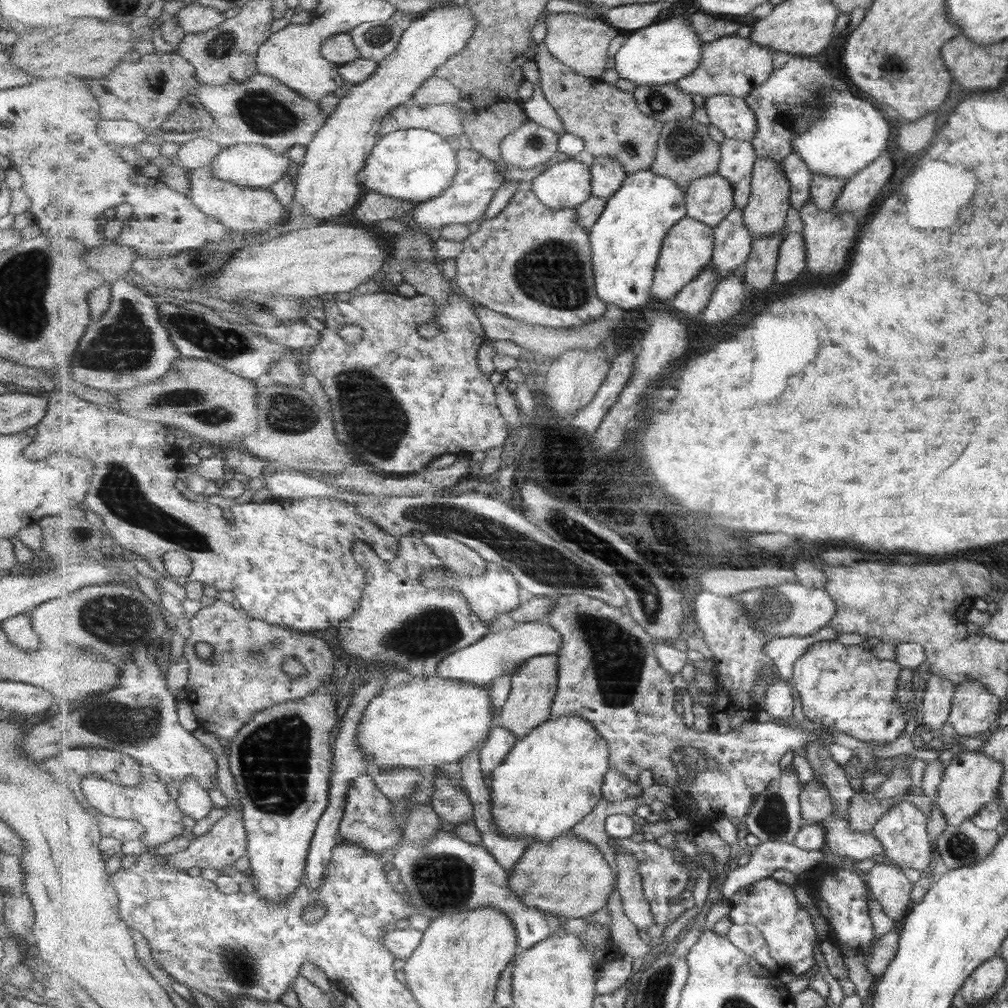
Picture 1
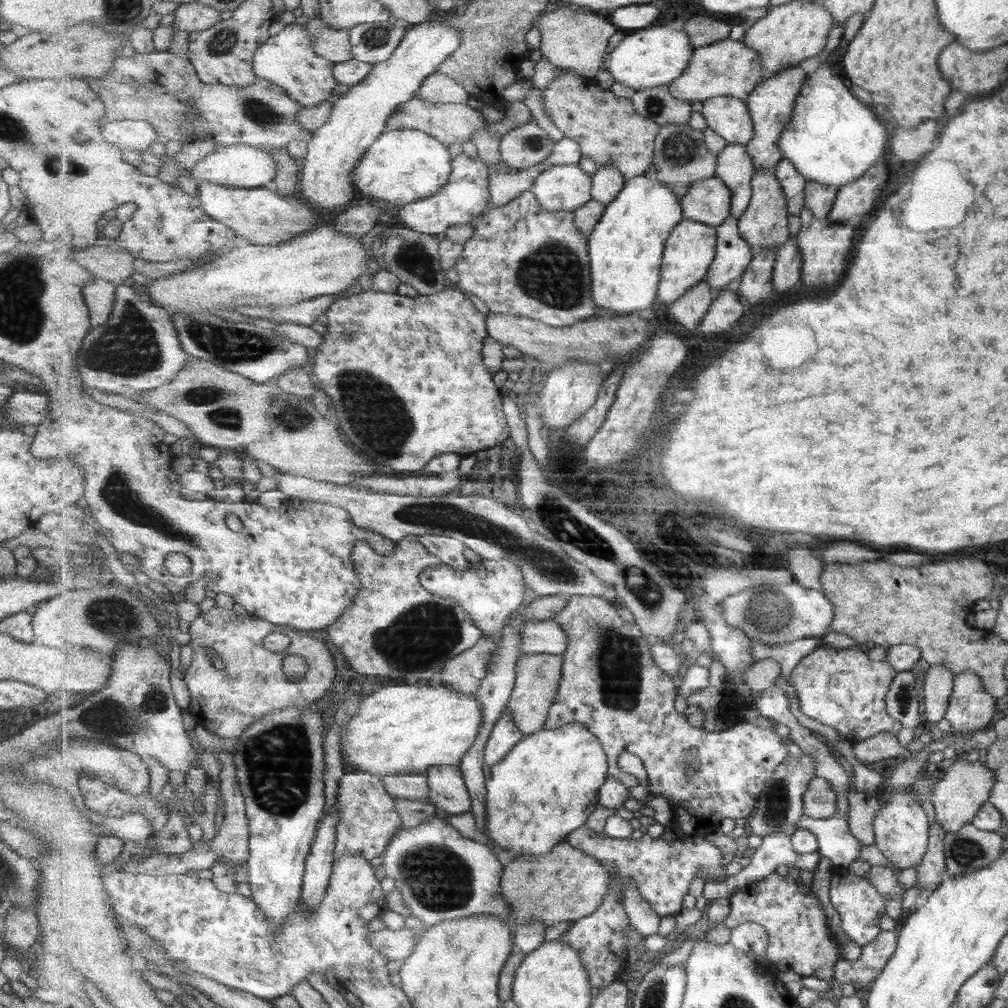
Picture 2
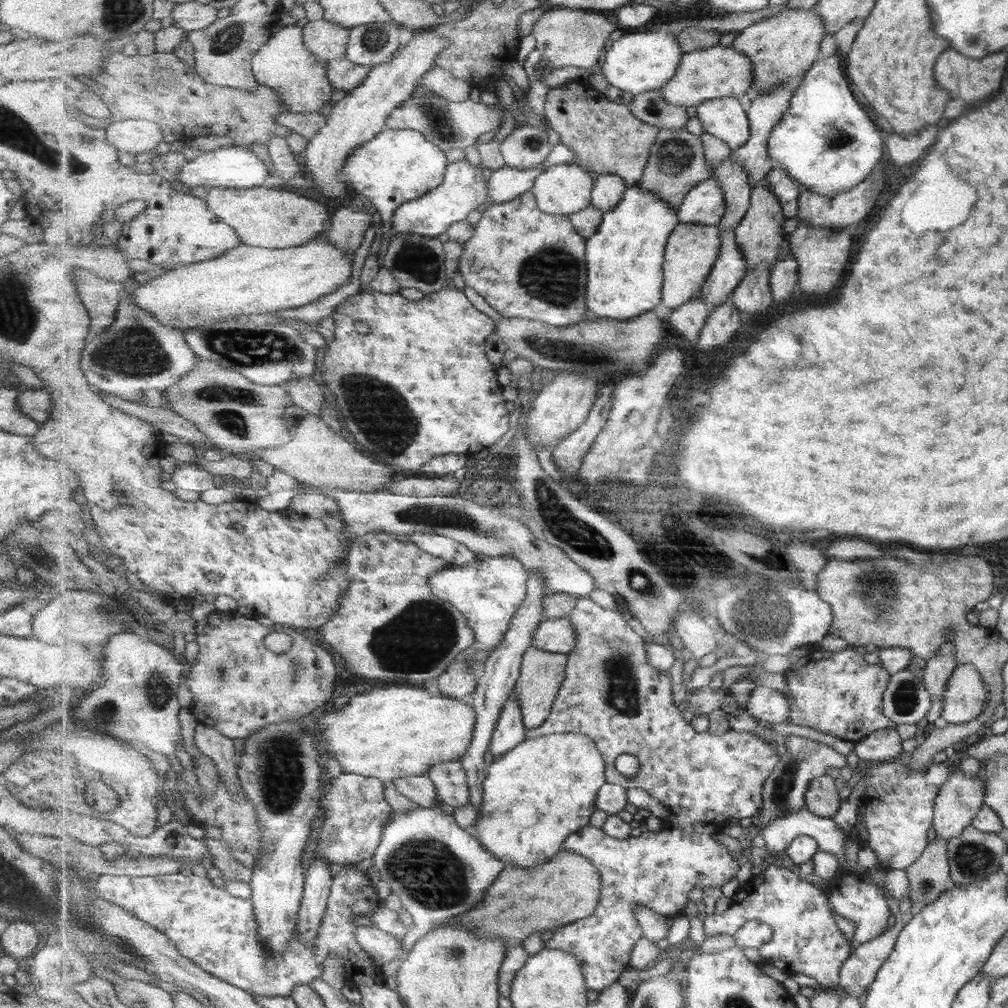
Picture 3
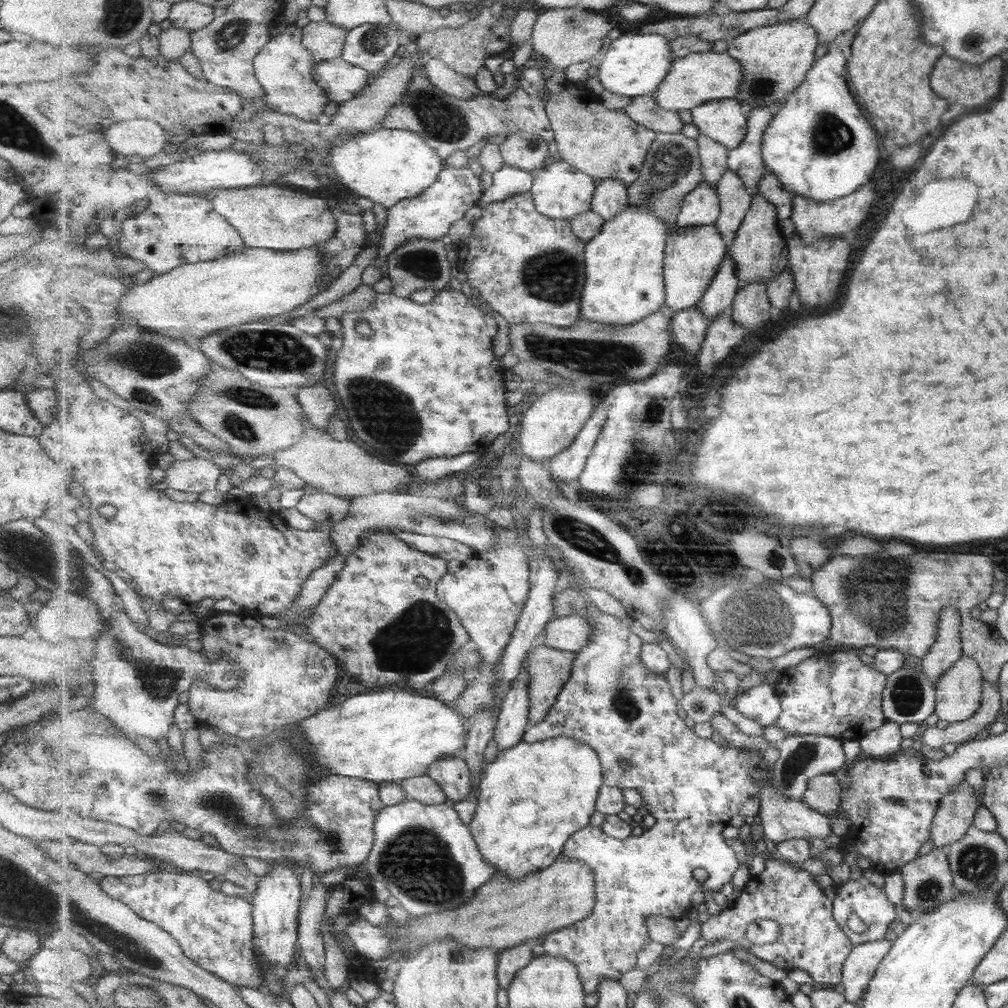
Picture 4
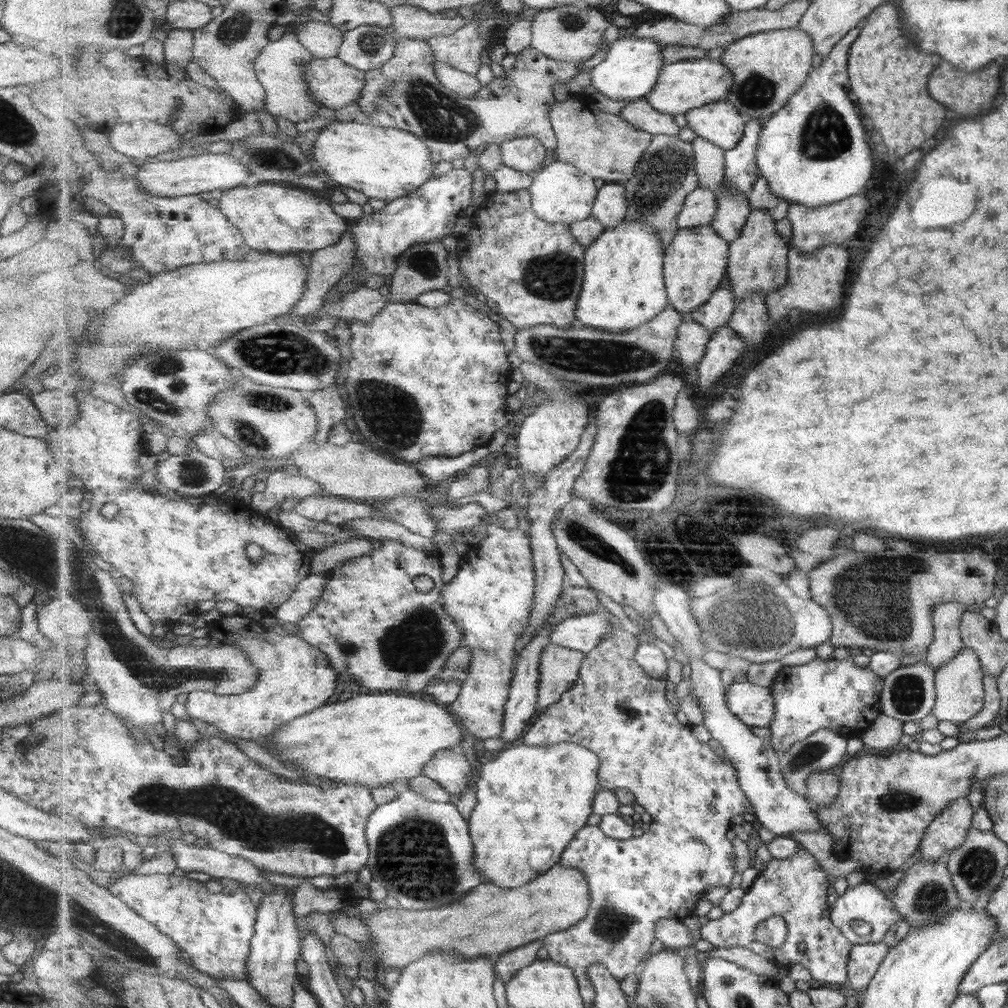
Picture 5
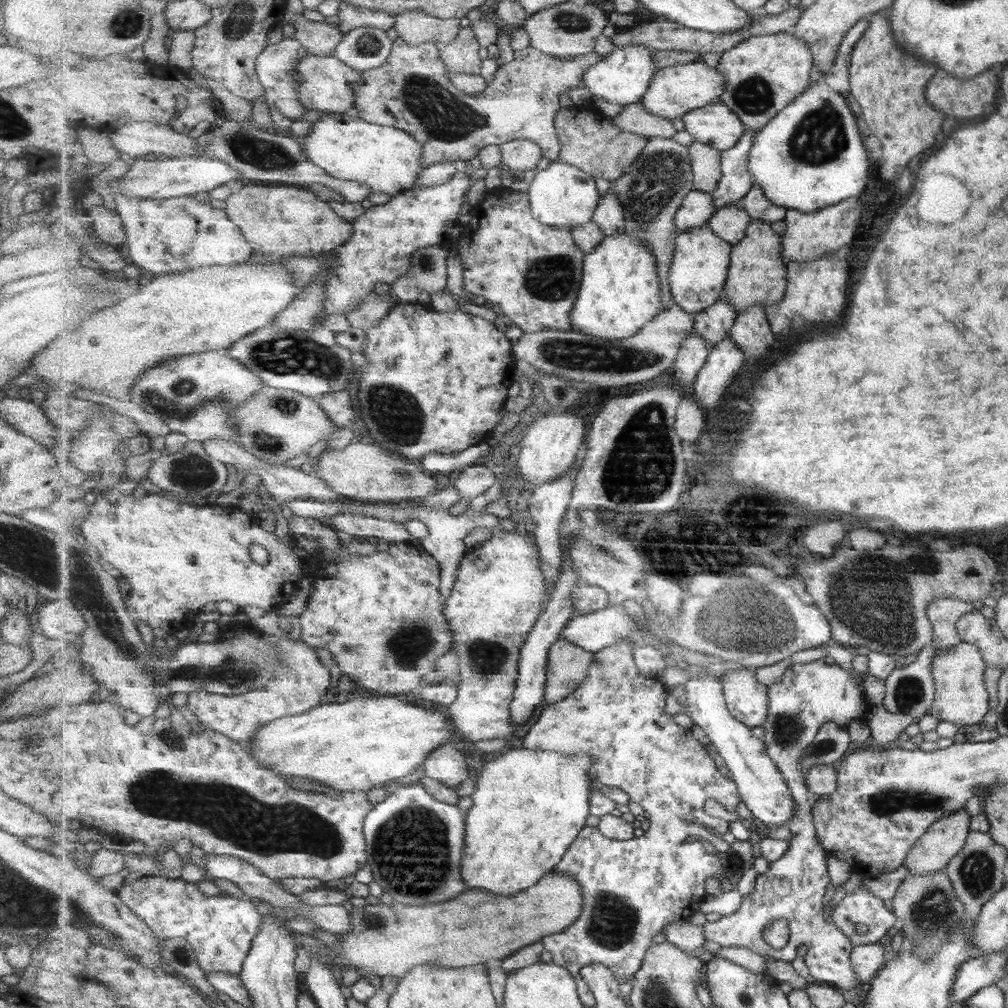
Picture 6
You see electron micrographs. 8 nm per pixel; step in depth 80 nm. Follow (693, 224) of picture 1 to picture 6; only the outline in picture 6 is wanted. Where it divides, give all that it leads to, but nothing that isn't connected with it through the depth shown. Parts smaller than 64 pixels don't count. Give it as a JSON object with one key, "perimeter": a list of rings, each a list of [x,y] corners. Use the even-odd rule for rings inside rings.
{"perimeter":[[[709,225],[691,228],[677,237],[676,256],[669,269],[669,290],[674,302],[695,316],[723,299],[732,260],[732,244]]]}

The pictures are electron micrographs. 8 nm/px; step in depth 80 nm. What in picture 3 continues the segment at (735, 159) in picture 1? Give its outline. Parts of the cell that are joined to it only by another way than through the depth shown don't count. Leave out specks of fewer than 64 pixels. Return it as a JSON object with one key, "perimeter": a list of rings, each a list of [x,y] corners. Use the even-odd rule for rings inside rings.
{"perimeter":[[[731,152],[713,178],[724,190],[726,200],[726,211],[718,227],[736,229],[751,206],[753,186],[747,169],[732,158]]]}

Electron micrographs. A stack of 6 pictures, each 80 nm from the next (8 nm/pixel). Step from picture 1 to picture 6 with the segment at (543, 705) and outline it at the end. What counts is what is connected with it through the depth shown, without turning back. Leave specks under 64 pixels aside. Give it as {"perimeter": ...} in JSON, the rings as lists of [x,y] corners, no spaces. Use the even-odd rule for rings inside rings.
{"perimeter":[[[561,637],[549,651],[545,691],[547,704],[561,702],[571,695],[588,677],[589,667],[595,658],[596,653]]]}

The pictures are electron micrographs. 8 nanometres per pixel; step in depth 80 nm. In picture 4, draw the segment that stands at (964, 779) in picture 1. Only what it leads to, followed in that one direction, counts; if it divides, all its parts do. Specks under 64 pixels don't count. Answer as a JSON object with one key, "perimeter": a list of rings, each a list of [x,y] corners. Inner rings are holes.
{"perimeter":[[[965,781],[960,782],[951,793],[941,797],[930,822],[929,836],[932,848],[948,846],[961,840],[972,825],[972,818],[980,804],[973,789]]]}

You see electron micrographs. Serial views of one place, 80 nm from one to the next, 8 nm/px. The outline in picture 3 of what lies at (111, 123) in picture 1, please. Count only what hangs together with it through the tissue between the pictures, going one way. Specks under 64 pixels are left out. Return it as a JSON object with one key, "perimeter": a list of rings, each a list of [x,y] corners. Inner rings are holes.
{"perimeter":[[[147,119],[121,120],[110,124],[106,130],[109,142],[118,151],[133,155],[153,153],[164,136],[160,124]]]}

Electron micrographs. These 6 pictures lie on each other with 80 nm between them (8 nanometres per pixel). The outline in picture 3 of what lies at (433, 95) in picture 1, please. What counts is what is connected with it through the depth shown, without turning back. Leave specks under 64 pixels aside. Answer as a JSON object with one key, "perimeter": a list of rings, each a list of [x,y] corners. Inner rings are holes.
{"perimeter":[[[438,62],[428,70],[420,84],[450,101],[463,102],[469,100],[471,96],[472,84],[453,76],[452,72],[443,68]]]}

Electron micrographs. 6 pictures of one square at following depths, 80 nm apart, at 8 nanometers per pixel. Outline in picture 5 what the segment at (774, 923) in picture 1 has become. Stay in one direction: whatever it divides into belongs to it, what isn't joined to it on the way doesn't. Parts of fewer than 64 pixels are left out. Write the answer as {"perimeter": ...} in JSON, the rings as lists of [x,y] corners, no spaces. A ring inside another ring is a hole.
{"perimeter":[[[805,845],[795,856],[783,860],[772,858],[746,891],[739,908],[735,912],[724,913],[719,919],[707,921],[701,926],[700,936],[717,949],[744,946],[780,968],[791,968],[801,963],[819,982],[839,984],[846,990],[851,945],[848,937],[832,921],[832,908],[827,900],[827,887],[832,880],[817,861]],[[775,915],[781,915],[788,924],[788,937],[783,946],[771,946],[757,940],[758,924]],[[799,944],[805,944],[805,949],[799,950]]]}

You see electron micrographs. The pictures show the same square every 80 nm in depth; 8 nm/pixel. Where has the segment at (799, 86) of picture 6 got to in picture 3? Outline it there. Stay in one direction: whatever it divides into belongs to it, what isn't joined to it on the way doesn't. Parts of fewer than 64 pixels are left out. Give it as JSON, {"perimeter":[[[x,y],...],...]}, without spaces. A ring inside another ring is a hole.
{"perimeter":[[[786,8],[760,20],[743,30],[732,46],[747,55],[753,63],[754,84],[752,94],[769,94],[784,82],[800,81],[821,55],[821,42],[827,34],[824,20],[814,10]]]}

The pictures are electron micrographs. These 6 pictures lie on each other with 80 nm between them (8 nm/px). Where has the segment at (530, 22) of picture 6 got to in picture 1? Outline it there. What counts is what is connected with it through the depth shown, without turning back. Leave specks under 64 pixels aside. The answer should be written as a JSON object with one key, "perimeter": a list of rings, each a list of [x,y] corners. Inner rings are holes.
{"perimeter":[[[573,12],[551,13],[543,19],[547,30],[543,42],[548,46],[553,57],[583,76],[600,78],[605,74],[609,60],[609,44],[619,34],[618,28],[599,16],[588,18]]]}

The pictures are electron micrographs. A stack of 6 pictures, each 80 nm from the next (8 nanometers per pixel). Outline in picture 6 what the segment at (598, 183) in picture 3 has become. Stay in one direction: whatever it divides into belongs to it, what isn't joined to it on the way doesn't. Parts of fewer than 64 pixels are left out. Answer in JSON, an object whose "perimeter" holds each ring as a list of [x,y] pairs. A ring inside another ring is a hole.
{"perimeter":[[[610,187],[600,200],[593,221],[601,227],[606,236],[615,236],[626,232],[625,219],[623,203]]]}

